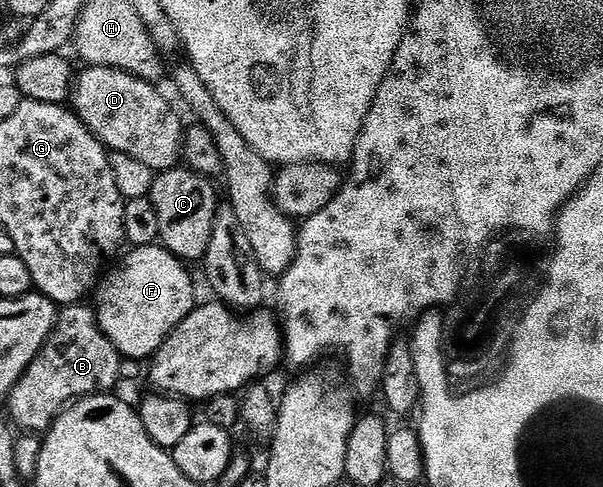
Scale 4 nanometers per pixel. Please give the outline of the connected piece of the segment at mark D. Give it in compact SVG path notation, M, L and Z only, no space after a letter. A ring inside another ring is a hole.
M91 65L77 74L72 90L72 108L77 117L88 126L91 133L106 146L107 150L124 155L132 155L132 159L140 159L149 169L161 171L175 168L182 156L182 134L184 121L174 114L174 109L157 93L155 86L149 81L141 81L131 73L108 67Z

